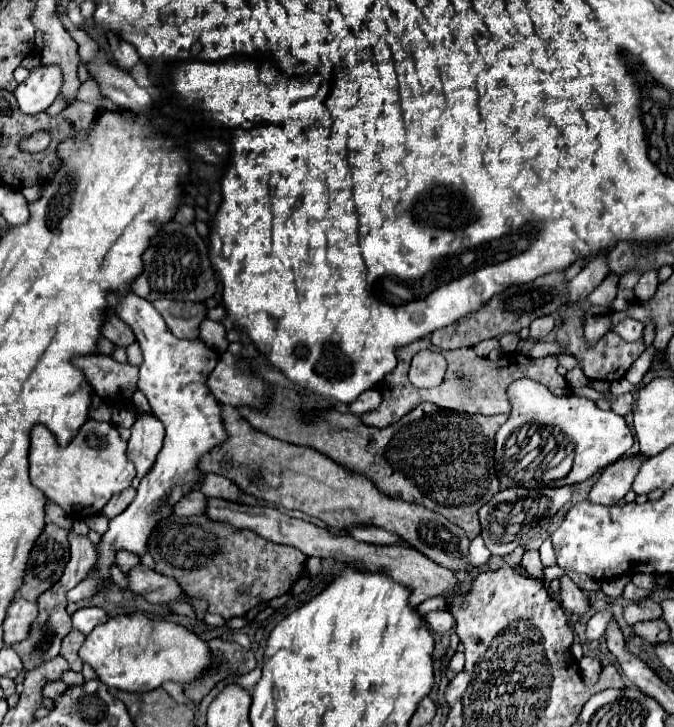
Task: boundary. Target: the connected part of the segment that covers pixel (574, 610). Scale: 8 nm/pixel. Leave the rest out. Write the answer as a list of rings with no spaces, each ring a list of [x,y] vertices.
[[[561,576],[559,582],[561,582],[561,604],[563,604],[563,608],[567,608],[575,616],[587,614],[587,610],[591,606],[589,596],[583,590],[579,590],[569,576]]]

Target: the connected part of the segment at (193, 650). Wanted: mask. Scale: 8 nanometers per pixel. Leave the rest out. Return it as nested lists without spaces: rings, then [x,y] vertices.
[[[145,614],[109,618],[87,636],[79,656],[83,662],[93,666],[105,686],[125,692],[155,690],[169,680],[185,684],[199,678],[201,672],[211,664],[207,642],[179,624],[151,620]]]

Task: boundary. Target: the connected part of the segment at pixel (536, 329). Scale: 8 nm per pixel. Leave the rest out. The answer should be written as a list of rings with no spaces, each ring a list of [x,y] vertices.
[[[551,316],[537,318],[537,320],[531,324],[531,338],[533,338],[533,340],[543,340],[553,328],[555,328],[555,320],[553,320]]]

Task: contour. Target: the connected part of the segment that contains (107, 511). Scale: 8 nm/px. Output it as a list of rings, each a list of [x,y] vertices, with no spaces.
[[[127,488],[125,492],[113,496],[113,498],[107,502],[107,506],[103,508],[103,514],[105,514],[109,520],[115,518],[115,516],[119,516],[119,514],[131,504],[133,498],[135,498],[135,488]]]

